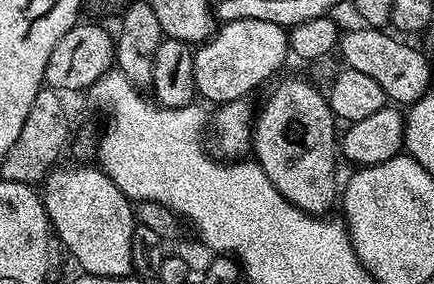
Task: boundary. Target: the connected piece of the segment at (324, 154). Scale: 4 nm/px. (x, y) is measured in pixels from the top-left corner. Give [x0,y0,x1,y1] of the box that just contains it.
[251,78,339,216]

